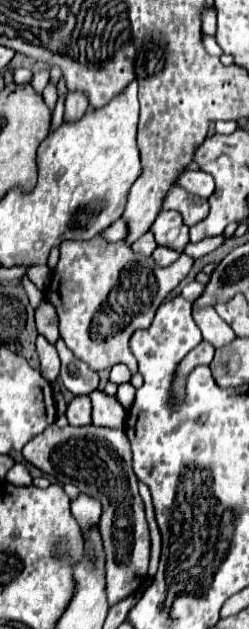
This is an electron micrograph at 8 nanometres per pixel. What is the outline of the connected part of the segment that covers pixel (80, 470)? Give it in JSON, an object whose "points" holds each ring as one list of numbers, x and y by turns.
{"points":[[50,425,44,433,36,435,24,449,22,455,28,463,38,467,40,471,52,475,58,479,58,483,66,485,72,483,76,485,82,493,96,497,102,503,102,519,100,519,100,535,104,541,104,553,106,553,106,595,108,603,116,605,124,597,136,593,148,573,148,559,150,559,150,535,148,535,148,525,144,517,144,503,138,493,138,479,132,469,132,451,130,443,126,439,124,429,108,429,108,427,58,427]]}

